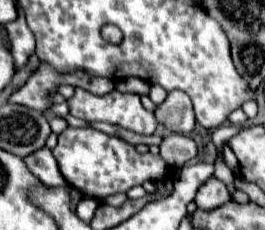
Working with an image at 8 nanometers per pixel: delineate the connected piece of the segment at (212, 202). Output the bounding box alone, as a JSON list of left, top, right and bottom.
[195,176,231,210]

